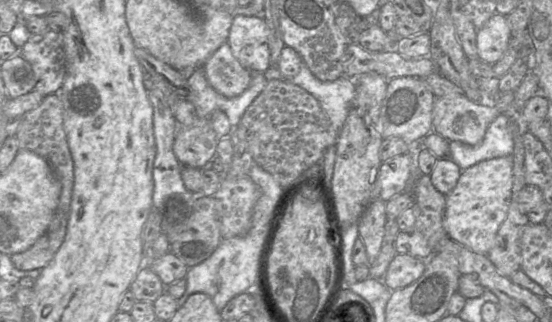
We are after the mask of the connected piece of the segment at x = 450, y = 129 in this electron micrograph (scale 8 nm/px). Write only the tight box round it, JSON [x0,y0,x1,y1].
[432,92,514,146]

